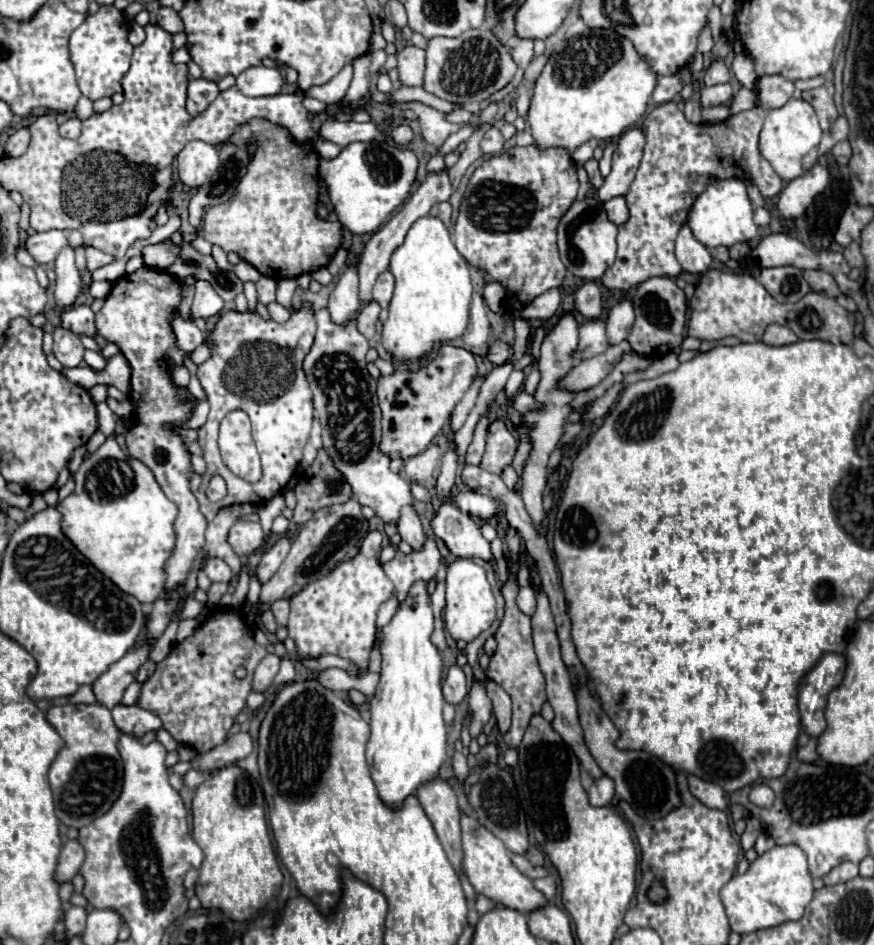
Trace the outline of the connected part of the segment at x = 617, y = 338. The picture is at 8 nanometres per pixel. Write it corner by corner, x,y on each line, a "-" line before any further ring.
624,300
612,306
612,310
608,312
606,318
606,336
608,336
608,344
620,344
622,340
628,338
630,328
634,322
634,310
632,310
632,300

